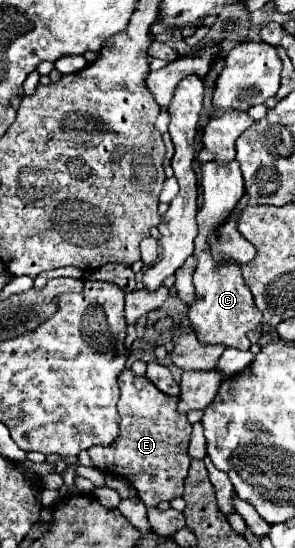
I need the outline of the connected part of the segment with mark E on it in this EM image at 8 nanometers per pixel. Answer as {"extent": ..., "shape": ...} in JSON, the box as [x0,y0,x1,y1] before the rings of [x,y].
{"extent":[88,371,192,509],"shape":[[[122,371],[120,379],[120,435],[108,447],[90,447],[88,455],[104,473],[114,473],[136,487],[138,497],[146,503],[148,509],[156,509],[160,501],[170,501],[182,495],[184,479],[188,473],[188,441],[192,425],[186,419],[186,413],[178,411],[180,397],[164,395],[154,383],[146,377],[136,377],[132,371]]]}

